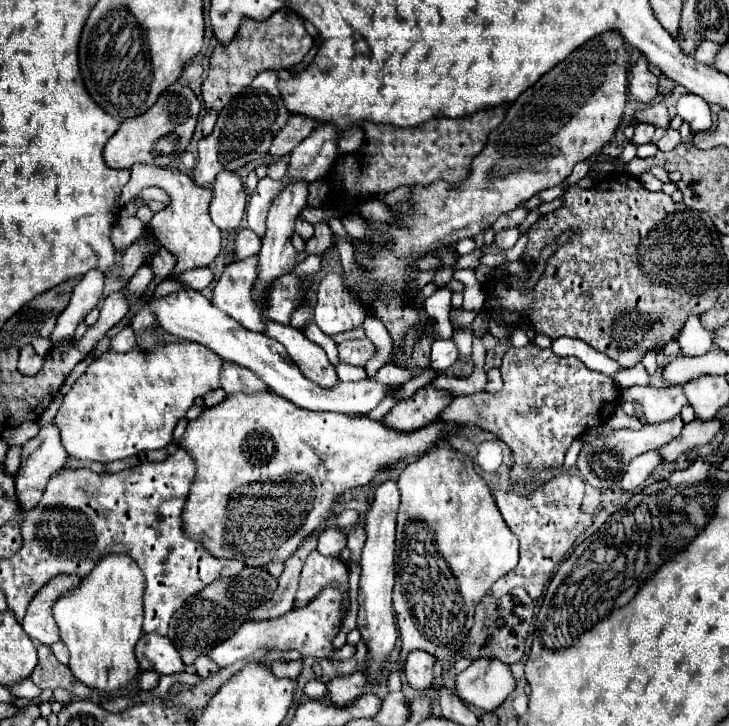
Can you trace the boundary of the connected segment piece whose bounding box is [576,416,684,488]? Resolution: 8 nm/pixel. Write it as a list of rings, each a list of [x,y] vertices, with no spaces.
[[[676,416],[674,420],[666,420],[660,424],[644,424],[640,430],[616,430],[612,434],[596,434],[592,438],[592,442],[588,442],[576,460],[576,470],[582,474],[582,478],[594,486],[594,488],[612,488],[616,484],[620,484],[626,466],[630,464],[632,458],[648,452],[648,450],[658,450],[660,446],[668,444],[670,440],[674,440],[680,430],[682,430],[682,418]]]

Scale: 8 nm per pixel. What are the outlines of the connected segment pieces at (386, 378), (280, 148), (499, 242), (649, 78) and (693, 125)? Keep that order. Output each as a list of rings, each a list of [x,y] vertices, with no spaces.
[[[390,362],[390,364],[386,364],[386,366],[382,366],[378,370],[378,374],[376,374],[374,380],[382,382],[382,384],[404,384],[412,376],[414,376],[414,372],[410,368],[400,368],[400,366],[396,366],[396,364]]]
[[[290,116],[290,120],[280,128],[280,132],[276,132],[272,140],[272,146],[270,146],[272,158],[290,154],[314,130],[314,126],[316,122],[308,120],[306,116]]]
[[[508,228],[508,230],[502,230],[502,232],[498,232],[496,236],[494,236],[494,242],[496,242],[496,246],[500,248],[500,250],[510,250],[514,244],[516,244],[516,240],[518,240],[518,228]]]
[[[642,54],[630,70],[630,98],[640,104],[650,104],[658,94],[658,78],[650,70],[648,58]]]
[[[684,94],[678,100],[676,114],[690,126],[692,134],[706,132],[712,126],[712,114],[706,100],[700,100],[700,96]]]

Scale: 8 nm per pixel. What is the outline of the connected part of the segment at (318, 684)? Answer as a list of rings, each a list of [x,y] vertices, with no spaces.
[[[314,678],[314,680],[306,682],[304,694],[306,694],[308,698],[312,698],[312,700],[320,700],[320,698],[324,698],[324,694],[326,694],[326,684],[324,684],[322,680]]]

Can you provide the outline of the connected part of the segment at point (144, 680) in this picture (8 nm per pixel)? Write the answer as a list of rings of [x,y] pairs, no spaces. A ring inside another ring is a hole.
[[[142,672],[140,676],[138,676],[138,686],[140,686],[140,690],[154,690],[156,688],[156,684],[158,684],[158,674],[154,674],[154,672]]]

